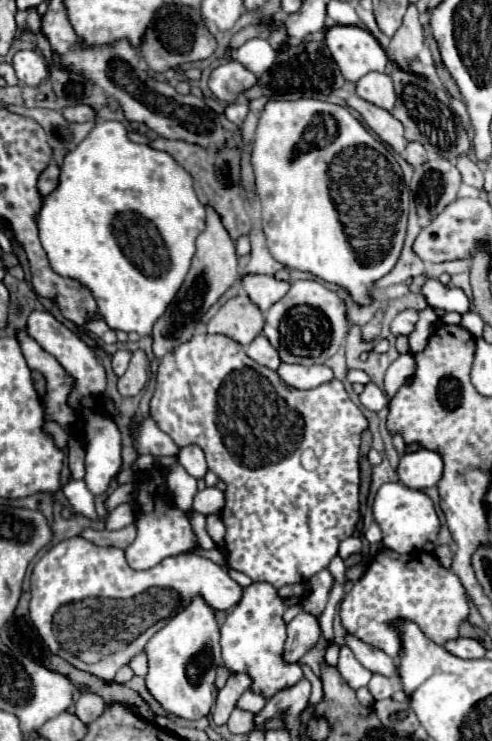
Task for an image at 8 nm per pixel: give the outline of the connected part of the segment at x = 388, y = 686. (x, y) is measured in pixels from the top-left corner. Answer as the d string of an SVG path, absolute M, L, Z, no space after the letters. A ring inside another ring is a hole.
M373 675L367 689L371 691L371 695L379 701L379 699L387 699L393 695L393 683L389 681L389 677L381 677L381 675Z

